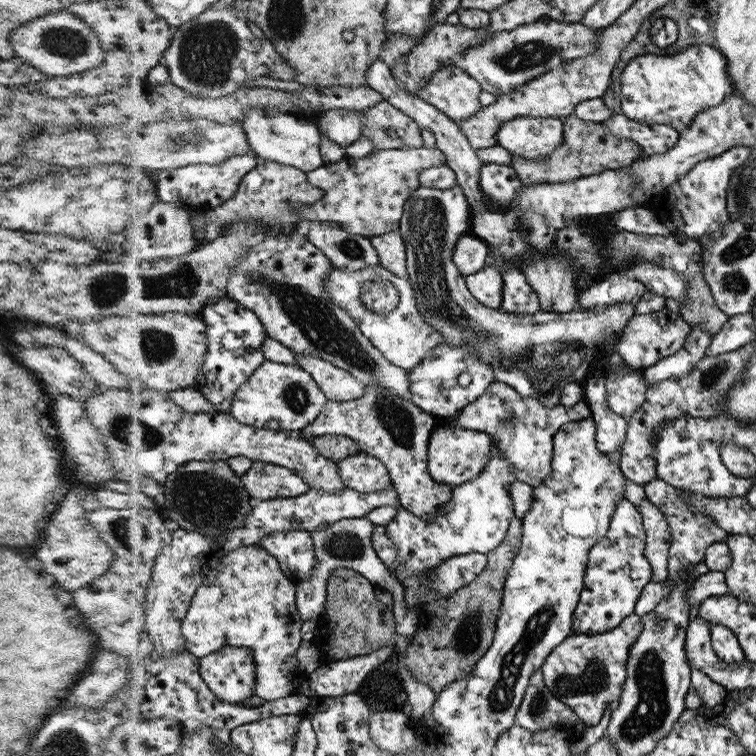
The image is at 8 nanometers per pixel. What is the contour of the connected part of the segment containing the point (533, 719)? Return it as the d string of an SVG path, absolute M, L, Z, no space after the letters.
M536 670L529 679L529 688L518 706L516 724L530 733L571 729L584 733L587 724L546 686L544 672Z

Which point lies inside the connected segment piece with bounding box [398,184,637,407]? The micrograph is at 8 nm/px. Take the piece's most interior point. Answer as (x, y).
(541, 353)

